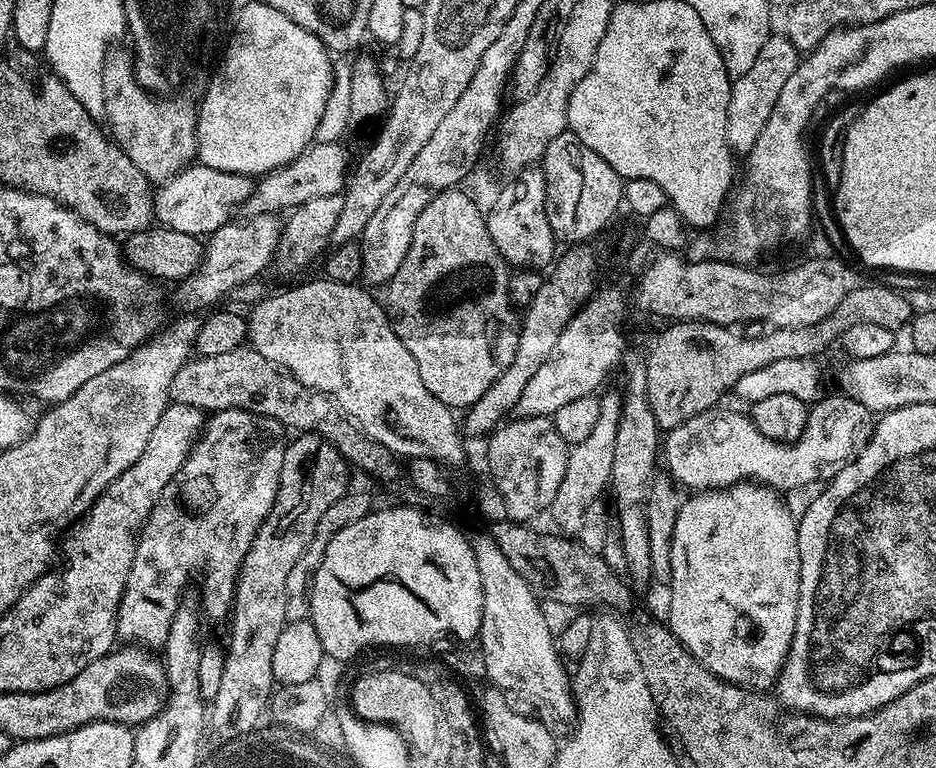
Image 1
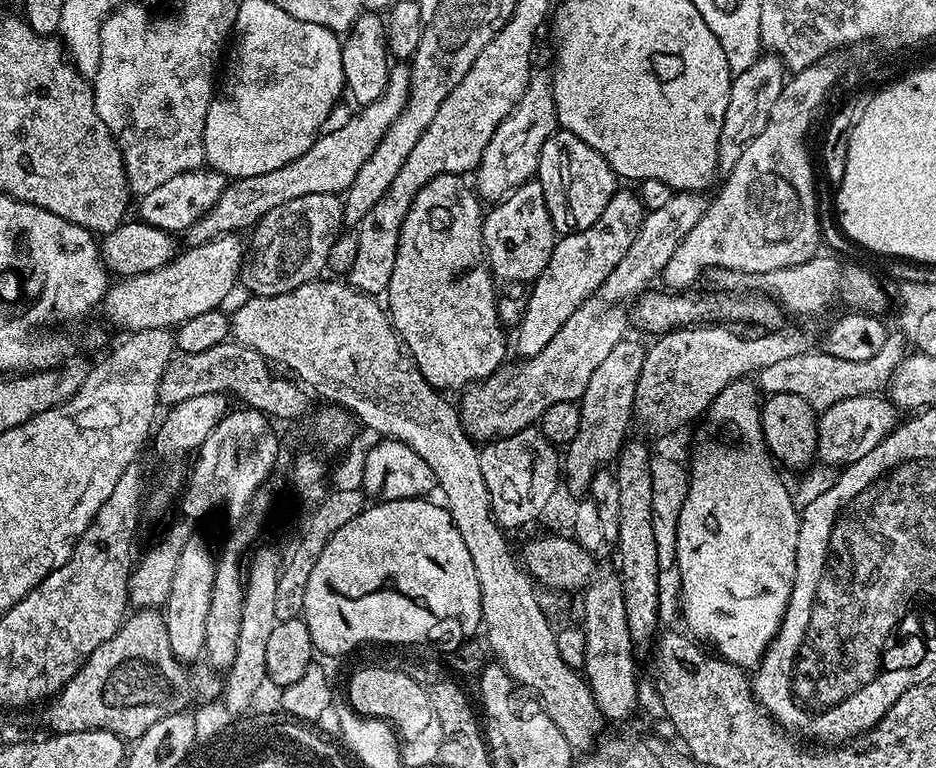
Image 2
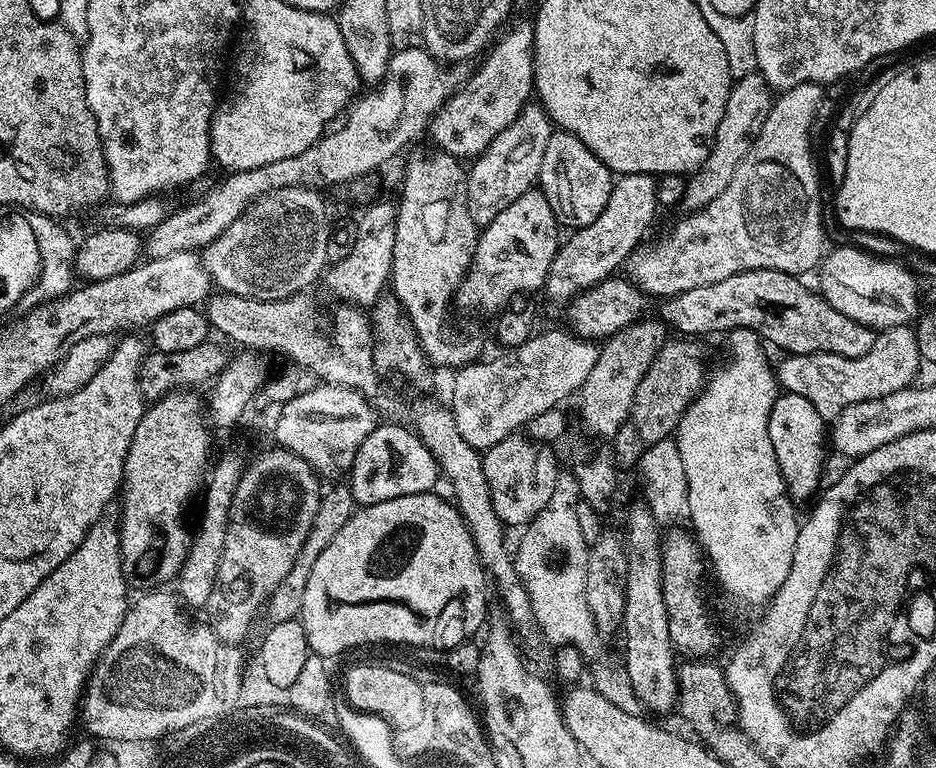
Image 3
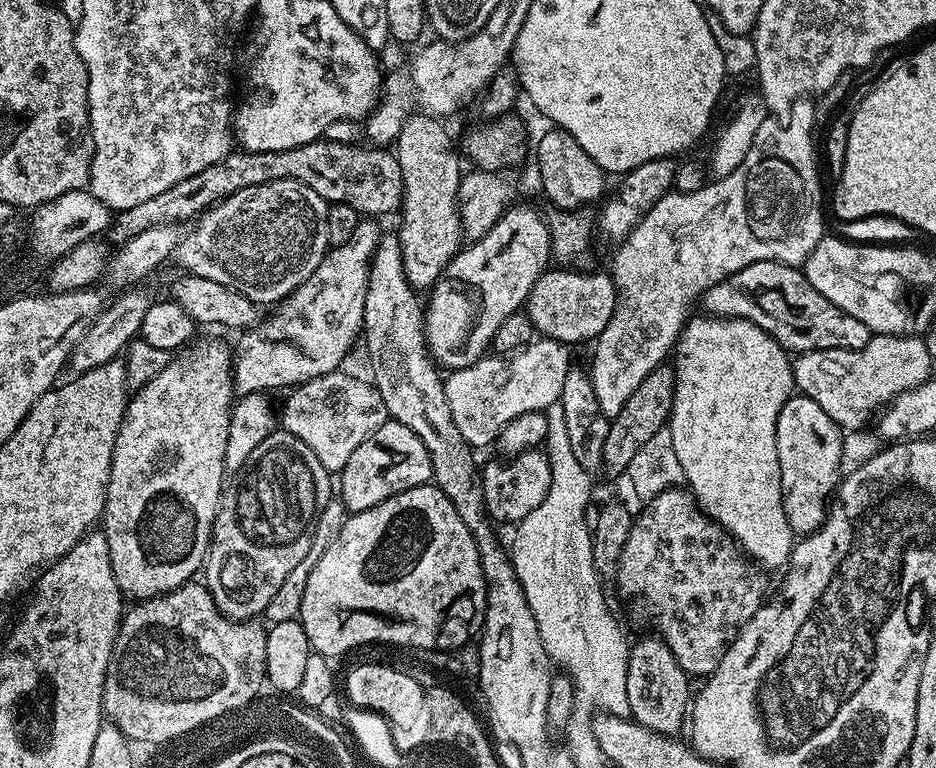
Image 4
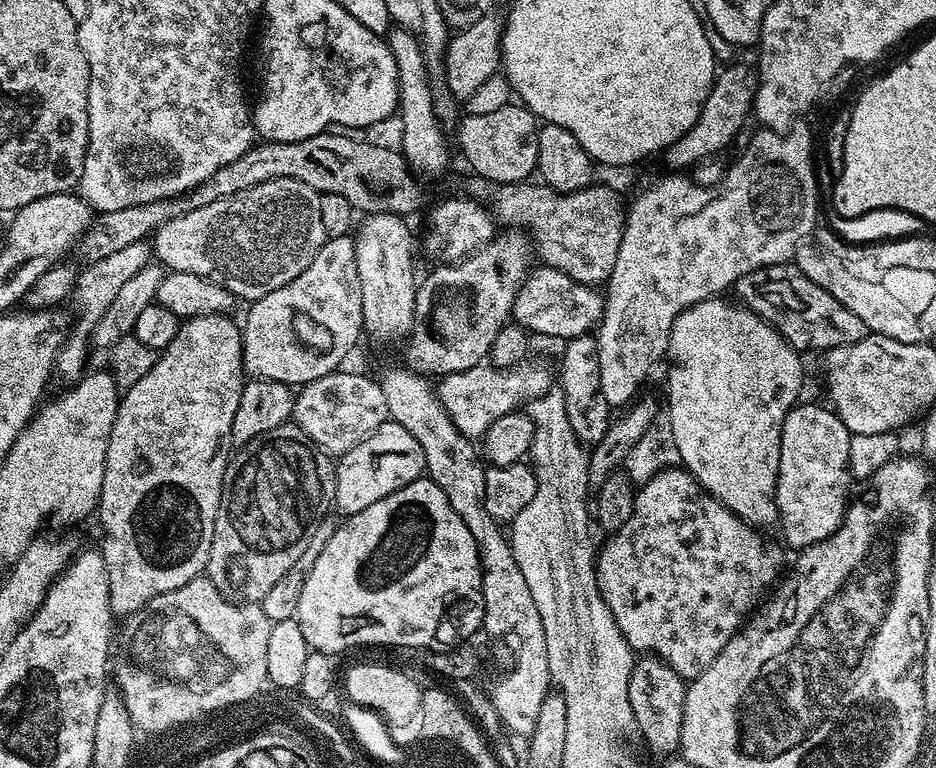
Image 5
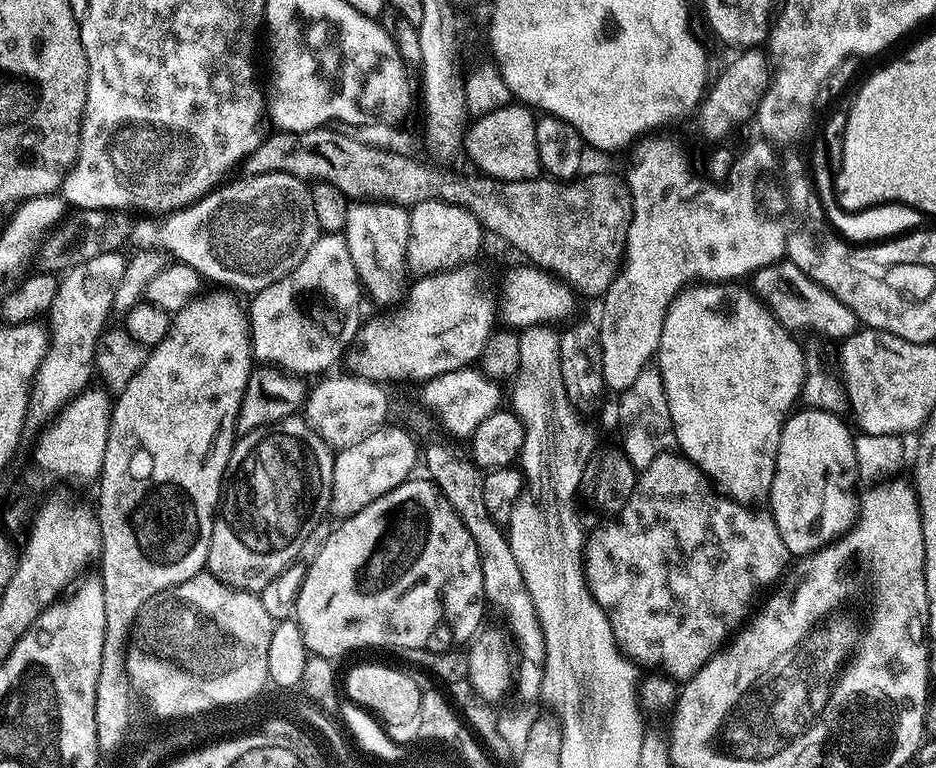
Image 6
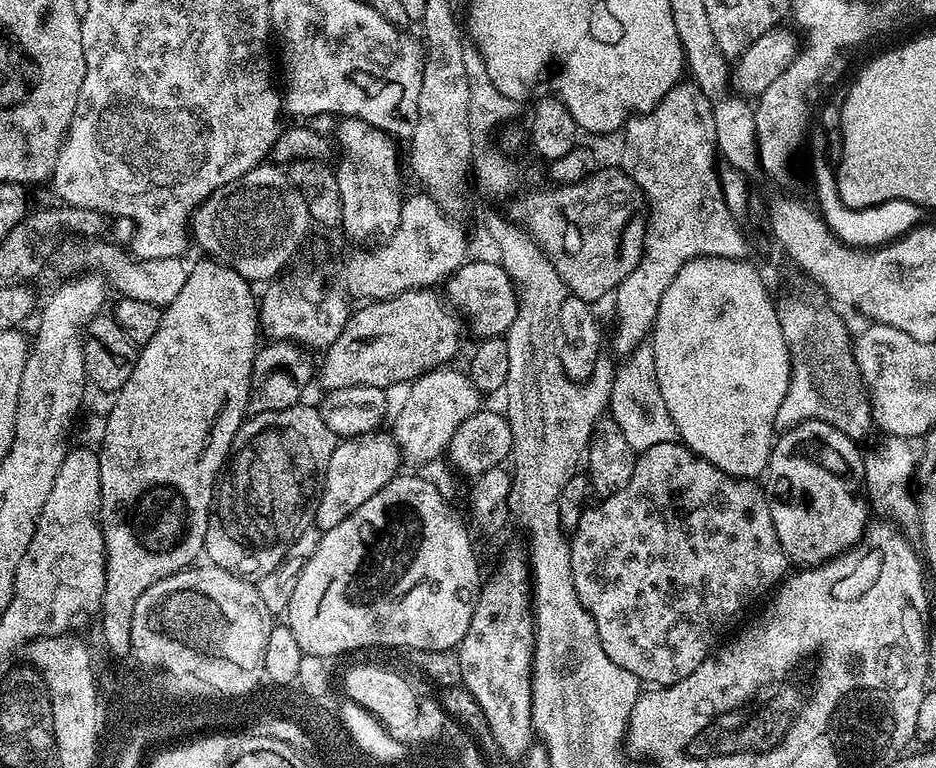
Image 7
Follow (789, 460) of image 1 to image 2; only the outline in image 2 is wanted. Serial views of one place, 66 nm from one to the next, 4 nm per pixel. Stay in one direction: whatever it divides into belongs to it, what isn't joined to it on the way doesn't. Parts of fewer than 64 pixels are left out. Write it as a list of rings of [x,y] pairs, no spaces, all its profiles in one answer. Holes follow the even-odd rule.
[[[883,395],[842,398],[842,402],[834,402],[834,406],[819,413],[816,425],[816,455],[823,463],[835,466],[847,466],[858,462],[858,458],[866,458],[866,454],[870,454],[870,450],[874,450],[878,442],[885,440],[901,420],[901,409]]]

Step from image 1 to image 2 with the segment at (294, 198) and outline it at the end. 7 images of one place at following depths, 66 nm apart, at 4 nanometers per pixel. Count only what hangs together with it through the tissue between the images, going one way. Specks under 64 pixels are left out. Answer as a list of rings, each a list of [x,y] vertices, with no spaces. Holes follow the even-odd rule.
[[[404,62],[393,63],[388,70],[388,81],[386,90],[382,90],[382,98],[353,111],[342,130],[317,135],[310,150],[294,158],[294,162],[286,162],[286,166],[278,166],[278,170],[270,170],[270,174],[254,174],[254,178],[228,182],[212,208],[187,229],[187,243],[205,244],[219,236],[243,233],[243,228],[251,229],[267,211],[303,195],[347,192],[350,182],[354,182],[354,174],[362,170],[362,162],[374,154],[390,126],[403,114],[411,85],[409,65]]]

